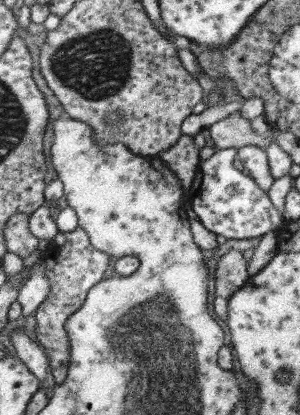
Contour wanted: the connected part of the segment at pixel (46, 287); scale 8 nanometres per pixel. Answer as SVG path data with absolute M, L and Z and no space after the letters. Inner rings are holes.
M42 256L39 261L36 260L37 265L31 266L32 275L28 281L24 284L22 291L20 291L20 297L18 302L22 304L24 308L23 316L28 319L30 315L40 308L40 305L48 299L52 286L50 286L50 280L46 278L46 256Z

